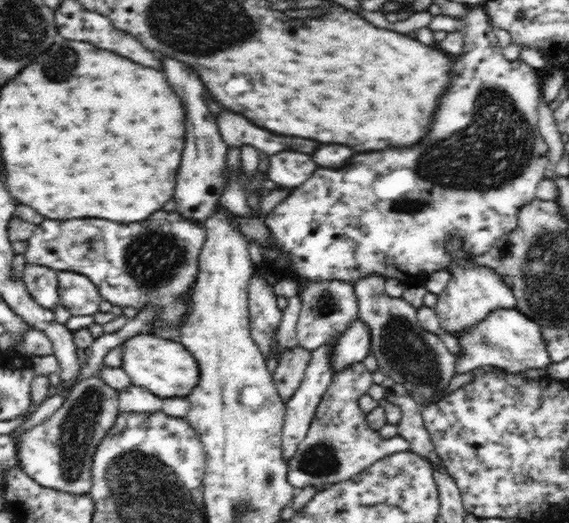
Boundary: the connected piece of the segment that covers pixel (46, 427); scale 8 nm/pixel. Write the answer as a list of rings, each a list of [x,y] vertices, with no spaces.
[[[101,377],[77,382],[61,408],[39,426],[21,432],[17,442],[19,465],[37,484],[75,496],[90,494],[94,452],[107,431],[115,424],[119,412],[119,393]]]

